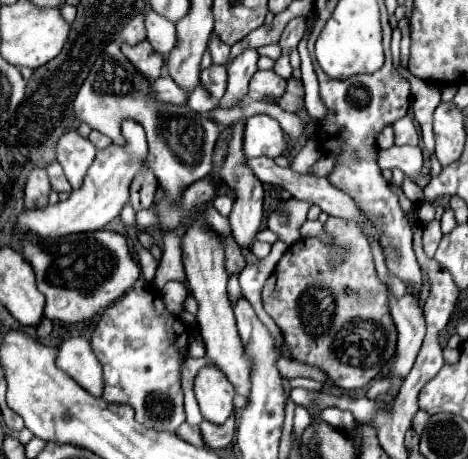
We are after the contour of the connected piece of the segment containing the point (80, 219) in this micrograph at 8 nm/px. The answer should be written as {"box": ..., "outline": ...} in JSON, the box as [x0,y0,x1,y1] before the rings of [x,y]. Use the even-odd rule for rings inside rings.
{"box":[16,119,148,237],"outline":[[[124,119],[122,137],[126,141],[124,145],[112,143],[110,147],[96,153],[96,159],[84,177],[84,185],[78,191],[72,191],[72,195],[66,201],[60,201],[58,205],[20,213],[16,221],[16,229],[18,231],[30,229],[42,237],[60,237],[68,233],[80,233],[80,231],[98,231],[104,229],[104,225],[110,223],[112,219],[120,217],[122,209],[130,203],[130,185],[136,173],[144,167],[144,161],[148,157],[146,131],[144,127],[140,127],[140,123],[132,119]]]}

